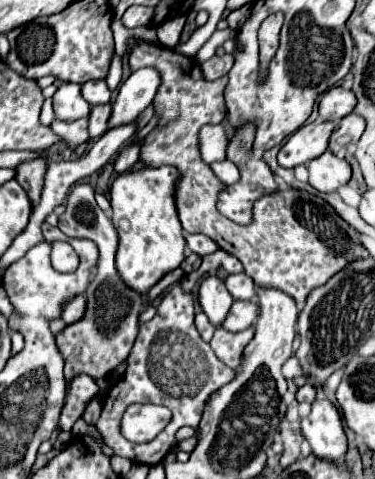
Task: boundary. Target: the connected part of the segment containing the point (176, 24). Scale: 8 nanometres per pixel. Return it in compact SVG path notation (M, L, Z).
M175 16L175 18L169 18L163 24L159 24L157 26L157 38L159 38L159 42L163 46L167 46L167 48L175 48L177 42L179 42L183 24L185 24L185 16Z

